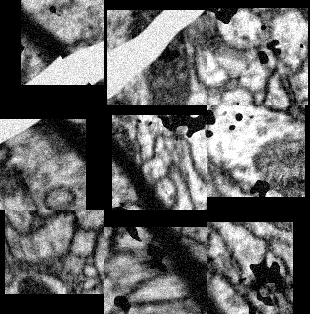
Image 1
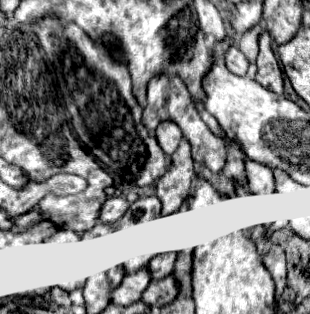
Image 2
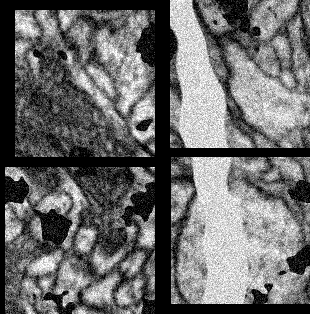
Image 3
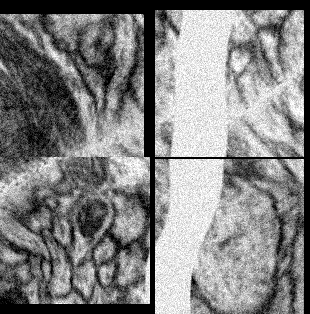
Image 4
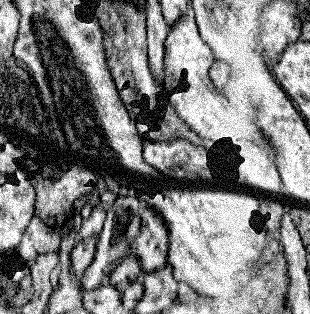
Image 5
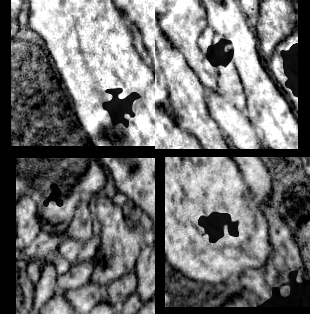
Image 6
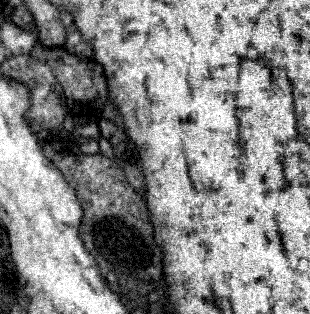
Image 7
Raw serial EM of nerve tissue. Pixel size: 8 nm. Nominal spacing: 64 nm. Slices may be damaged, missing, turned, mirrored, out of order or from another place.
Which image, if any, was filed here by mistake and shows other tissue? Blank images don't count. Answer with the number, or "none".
7

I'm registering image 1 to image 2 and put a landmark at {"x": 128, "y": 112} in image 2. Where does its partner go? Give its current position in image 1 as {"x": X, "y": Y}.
{"x": 134, "y": 151}

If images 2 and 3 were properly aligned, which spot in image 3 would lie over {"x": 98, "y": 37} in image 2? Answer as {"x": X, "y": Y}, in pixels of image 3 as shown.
{"x": 84, "y": 72}

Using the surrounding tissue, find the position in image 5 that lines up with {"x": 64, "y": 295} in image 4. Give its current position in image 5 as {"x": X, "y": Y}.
{"x": 73, "y": 312}

